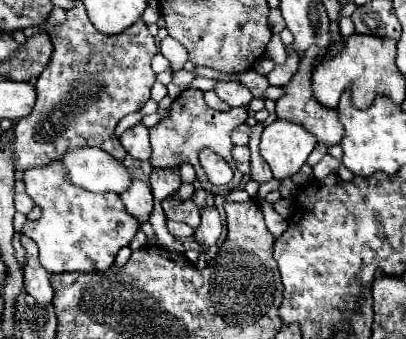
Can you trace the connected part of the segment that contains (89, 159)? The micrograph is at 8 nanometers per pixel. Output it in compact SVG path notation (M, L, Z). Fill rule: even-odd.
M69 148L61 164L67 170L67 178L89 192L125 192L131 184L127 168L101 148Z

